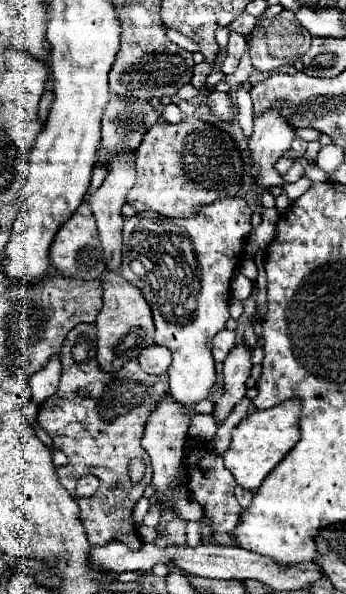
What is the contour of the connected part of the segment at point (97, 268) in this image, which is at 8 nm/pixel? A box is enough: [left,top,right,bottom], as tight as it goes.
[49,199,105,281]

